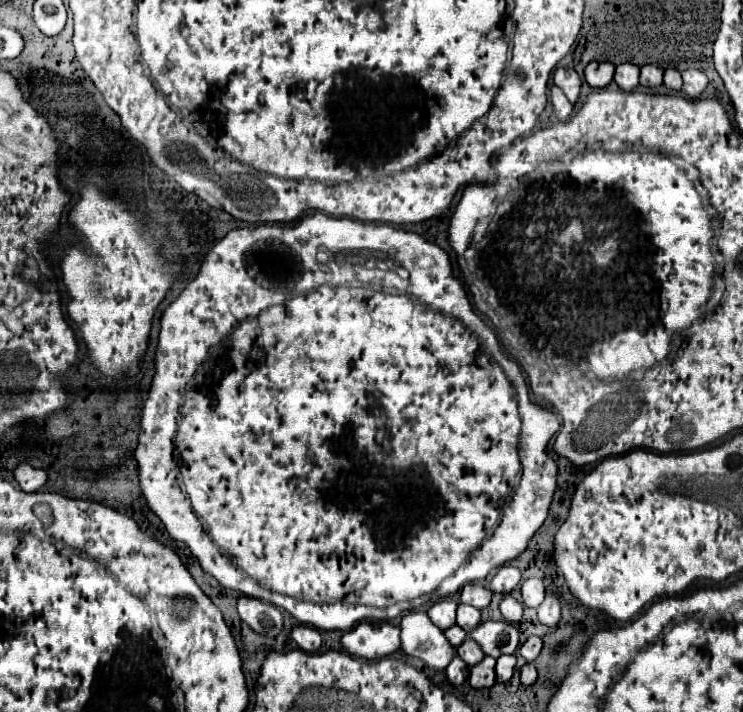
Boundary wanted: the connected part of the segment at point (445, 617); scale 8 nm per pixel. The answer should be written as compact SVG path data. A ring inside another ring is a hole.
M448 598L448 600L442 600L442 602L434 604L428 610L428 616L440 630L446 630L446 628L456 624L456 608L458 608L458 602Z

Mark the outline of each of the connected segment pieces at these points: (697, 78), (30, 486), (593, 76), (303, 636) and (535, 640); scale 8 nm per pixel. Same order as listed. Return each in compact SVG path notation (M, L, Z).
M684 70L682 72L682 78L684 78L684 88L682 92L690 98L690 100L696 100L702 96L702 92L706 90L708 86L708 78L698 72L698 70Z
M20 464L14 470L14 478L18 480L18 484L24 492L38 492L48 482L48 474L44 470L32 468L30 464Z
M592 62L586 66L584 76L592 88L606 88L612 82L614 66L610 62Z
M304 624L296 626L296 628L292 630L292 638L294 638L294 642L296 642L302 650L306 650L306 652L318 652L320 646L322 646L322 636L320 636L320 632L318 632L316 628L312 628L312 626L304 626Z
M530 636L530 638L520 646L520 654L522 654L522 658L524 658L526 662L536 660L538 654L540 654L540 650L542 650L542 640L540 640L538 636Z

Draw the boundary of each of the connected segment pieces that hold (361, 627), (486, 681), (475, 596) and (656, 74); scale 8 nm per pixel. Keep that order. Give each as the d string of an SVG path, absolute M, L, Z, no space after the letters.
M368 620L344 632L340 644L352 656L366 660L380 660L394 654L400 648L398 634L400 634L398 626L390 622Z
M486 656L480 664L472 666L470 668L470 678L468 678L470 686L476 688L476 690L480 690L480 688L492 688L496 684L494 664L496 664L496 660L490 658L490 656Z
M466 584L460 592L460 602L462 604L470 604L478 610L486 608L492 600L492 592L488 588L484 588L482 584Z
M644 66L642 74L640 74L640 86L648 88L648 90L660 88L662 76L664 76L664 70L660 66Z

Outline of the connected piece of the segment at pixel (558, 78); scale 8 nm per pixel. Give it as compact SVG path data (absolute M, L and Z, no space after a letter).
M558 68L558 70L554 72L554 84L566 94L566 98L568 98L572 104L578 102L582 80L580 80L580 76L576 74L574 68Z

